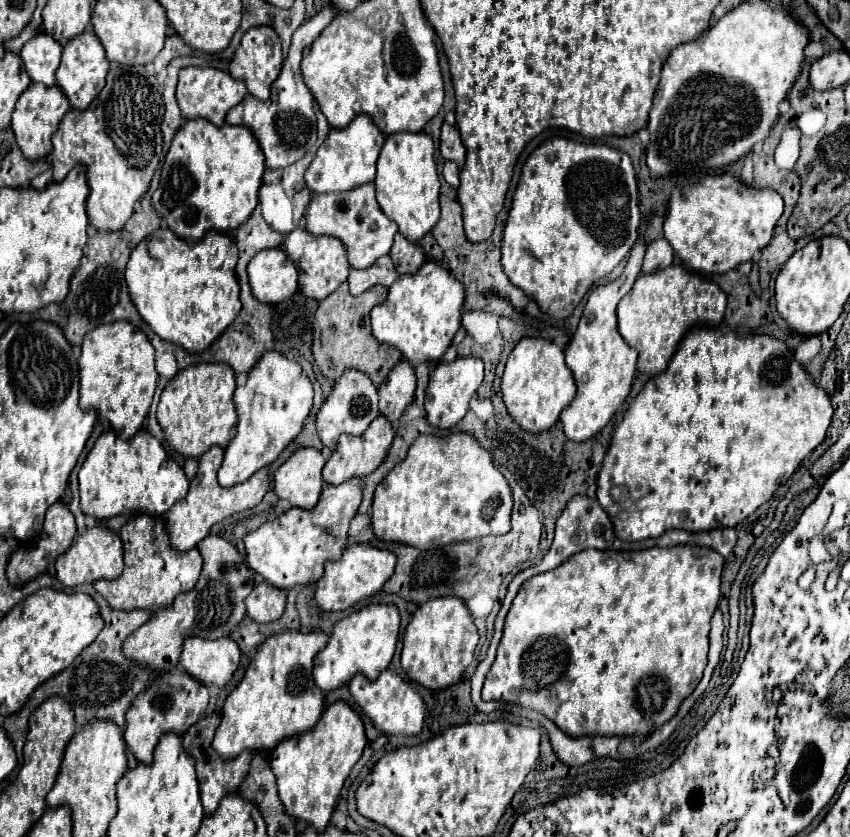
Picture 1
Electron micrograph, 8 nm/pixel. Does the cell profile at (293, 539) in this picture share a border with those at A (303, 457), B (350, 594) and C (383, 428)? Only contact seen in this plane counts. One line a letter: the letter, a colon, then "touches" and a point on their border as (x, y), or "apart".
A: touches (311, 507)
B: touches (330, 560)
C: touches (345, 481)

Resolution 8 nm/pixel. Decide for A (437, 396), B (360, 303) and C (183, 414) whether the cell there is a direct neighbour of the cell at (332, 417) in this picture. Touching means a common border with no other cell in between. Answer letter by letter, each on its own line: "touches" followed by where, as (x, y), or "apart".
A: apart
B: touches (358, 371)
C: apart

